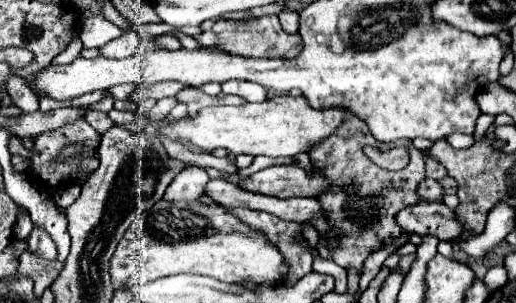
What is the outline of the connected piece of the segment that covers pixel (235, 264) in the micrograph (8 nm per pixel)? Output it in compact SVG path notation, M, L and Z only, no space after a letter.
M200 199L194 201L158 201L152 209L144 211L124 233L114 255L110 275L118 285L144 285L148 281L156 281L160 277L178 275L178 273L194 273L194 275L210 275L228 283L254 283L254 285L276 285L288 277L288 265L284 255L276 245L270 245L266 233L250 229L236 215L228 213L222 205L204 205Z

